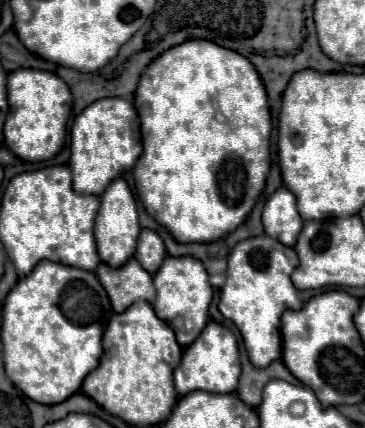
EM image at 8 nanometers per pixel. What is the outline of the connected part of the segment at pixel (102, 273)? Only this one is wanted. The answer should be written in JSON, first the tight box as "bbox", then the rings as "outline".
{"bbox":[96,257,156,313],"outline":[[[134,257],[118,269],[100,263],[96,269],[96,277],[104,285],[116,313],[122,313],[140,299],[152,303],[152,297],[156,295],[156,291],[152,289],[152,275],[142,269],[142,265]]]}

